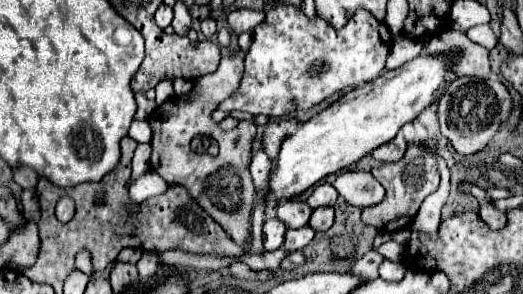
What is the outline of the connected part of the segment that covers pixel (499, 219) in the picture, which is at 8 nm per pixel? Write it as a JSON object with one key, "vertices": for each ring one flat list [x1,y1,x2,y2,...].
{"vertices":[[462,183,460,189,480,200,479,216,490,230,498,230,506,226,506,212,496,210,490,203,491,197,482,188,470,183]]}

